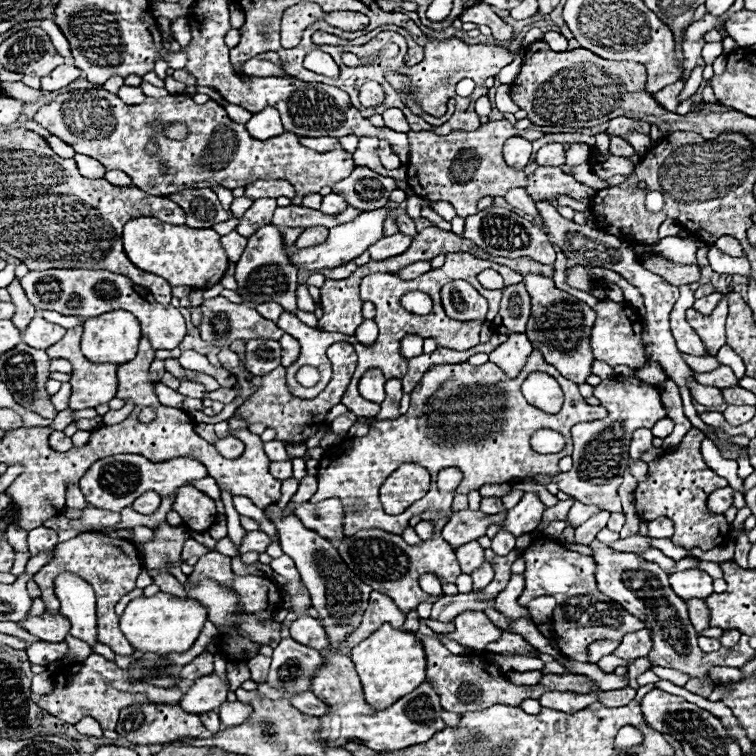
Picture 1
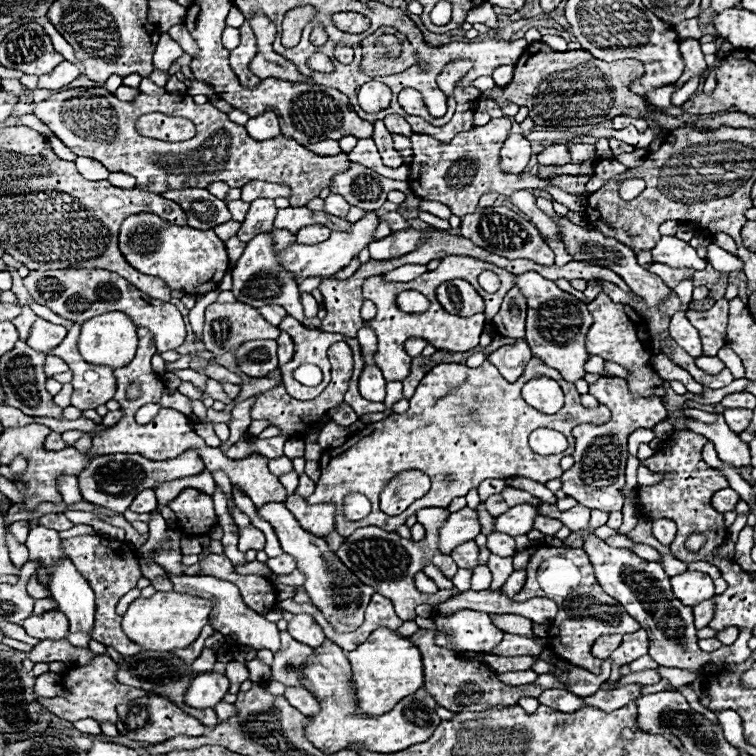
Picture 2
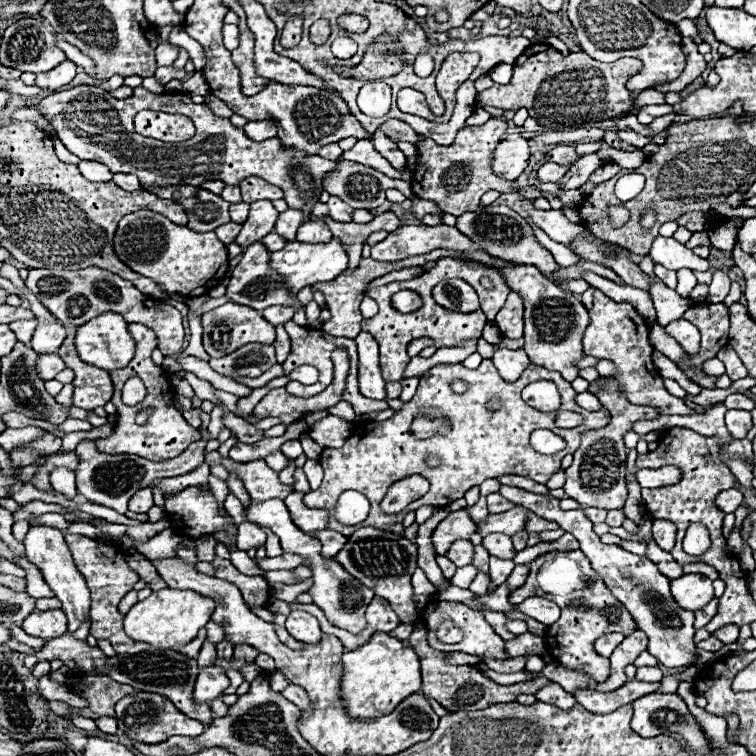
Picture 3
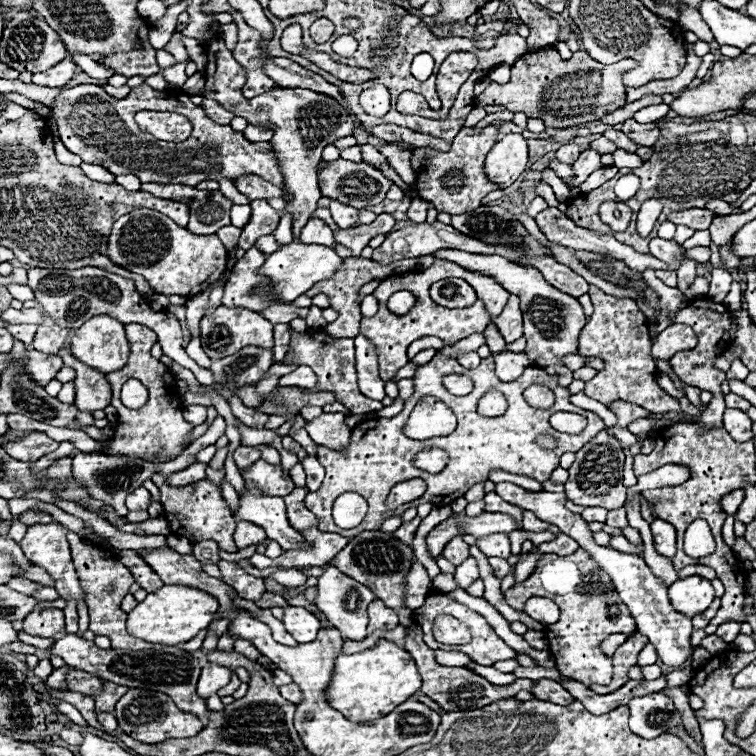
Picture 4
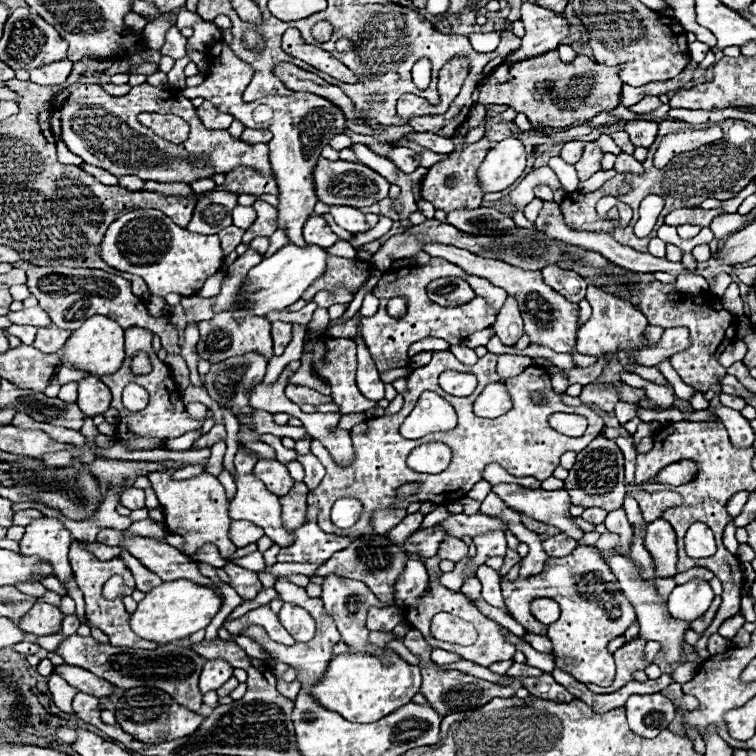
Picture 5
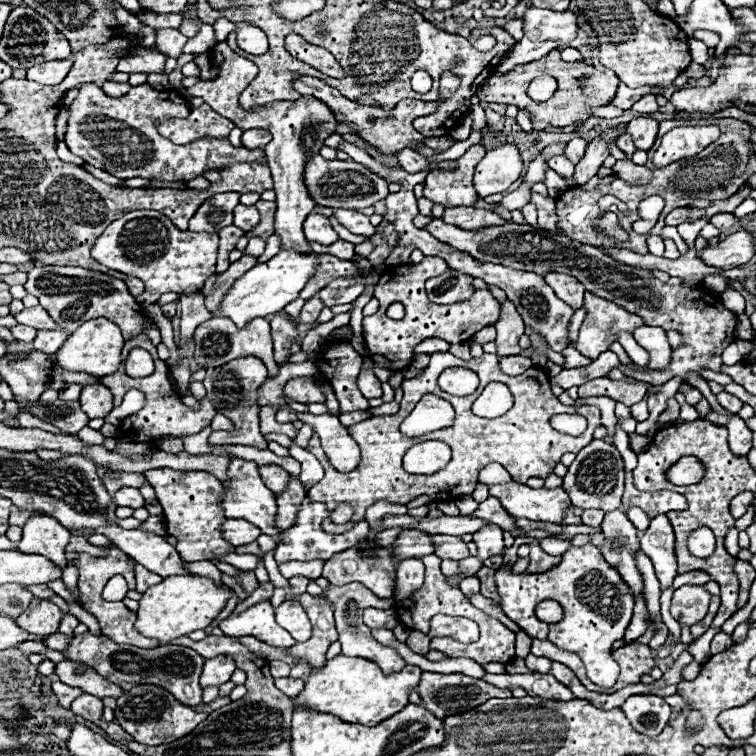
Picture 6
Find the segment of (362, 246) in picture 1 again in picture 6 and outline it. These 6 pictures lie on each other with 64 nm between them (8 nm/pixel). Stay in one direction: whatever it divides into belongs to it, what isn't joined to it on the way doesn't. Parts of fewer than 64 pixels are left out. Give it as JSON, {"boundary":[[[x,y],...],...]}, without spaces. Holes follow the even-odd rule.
{"boundary":[[[280,250],[274,258],[270,258],[264,264],[256,264],[246,272],[246,276],[238,278],[230,292],[226,294],[220,312],[212,312],[212,316],[226,316],[238,324],[238,328],[244,328],[254,318],[266,318],[272,316],[290,302],[294,302],[300,294],[300,290],[306,286],[306,282],[314,276],[318,268],[318,256],[316,252],[296,252],[296,250]]]}

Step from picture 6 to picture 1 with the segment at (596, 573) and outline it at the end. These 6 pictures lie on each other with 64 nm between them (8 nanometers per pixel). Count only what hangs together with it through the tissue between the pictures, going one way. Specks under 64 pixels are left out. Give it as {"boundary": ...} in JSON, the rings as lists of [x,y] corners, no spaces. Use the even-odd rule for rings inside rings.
{"boundary":[[[540,538],[532,542],[522,558],[526,560],[526,588],[517,602],[526,606],[539,596],[554,596],[556,608],[552,614],[554,624],[554,642],[560,652],[572,660],[584,662],[586,650],[596,640],[622,640],[624,634],[636,632],[638,628],[646,628],[642,620],[628,614],[618,602],[602,596],[596,588],[596,562],[592,556],[584,556],[574,550],[562,548],[558,542],[550,538]]]}

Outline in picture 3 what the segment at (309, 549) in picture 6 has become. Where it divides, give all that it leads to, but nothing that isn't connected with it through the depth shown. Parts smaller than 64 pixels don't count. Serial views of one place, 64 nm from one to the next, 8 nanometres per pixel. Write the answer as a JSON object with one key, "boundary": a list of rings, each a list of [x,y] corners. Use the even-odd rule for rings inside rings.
{"boundary":[[[322,530],[322,532],[316,532],[314,536],[322,540],[322,556],[336,556],[338,550],[342,550],[342,546],[346,544],[346,536],[334,530]],[[284,552],[282,556],[276,556],[274,558],[265,557],[264,560],[256,560],[256,562],[258,562],[258,566],[262,570],[294,570],[296,566],[302,564],[302,558]]]}

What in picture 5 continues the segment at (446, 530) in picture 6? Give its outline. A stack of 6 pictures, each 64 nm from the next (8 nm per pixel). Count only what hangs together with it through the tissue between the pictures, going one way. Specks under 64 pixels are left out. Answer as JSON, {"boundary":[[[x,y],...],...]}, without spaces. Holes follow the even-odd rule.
{"boundary":[[[452,514],[444,522],[440,522],[440,526],[446,526],[450,536],[456,536],[456,538],[478,536],[478,534],[490,532],[490,530],[502,530],[502,532],[508,530],[508,524],[504,520],[494,518],[494,516],[486,516],[486,514],[474,514],[474,516]]]}

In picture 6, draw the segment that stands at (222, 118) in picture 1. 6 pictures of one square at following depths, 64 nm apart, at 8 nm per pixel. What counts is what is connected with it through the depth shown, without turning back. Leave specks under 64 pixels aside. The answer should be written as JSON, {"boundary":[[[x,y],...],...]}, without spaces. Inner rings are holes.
{"boundary":[[[82,84],[82,114],[68,114],[66,138],[70,152],[84,158],[88,164],[110,172],[112,176],[148,178],[168,182],[188,182],[202,176],[206,170],[222,170],[238,162],[266,162],[264,150],[236,148],[228,140],[194,140],[184,146],[176,146],[164,140],[154,128],[154,120],[188,118],[188,102],[178,92],[158,92],[150,84],[130,88],[122,98],[110,98],[96,84]]]}

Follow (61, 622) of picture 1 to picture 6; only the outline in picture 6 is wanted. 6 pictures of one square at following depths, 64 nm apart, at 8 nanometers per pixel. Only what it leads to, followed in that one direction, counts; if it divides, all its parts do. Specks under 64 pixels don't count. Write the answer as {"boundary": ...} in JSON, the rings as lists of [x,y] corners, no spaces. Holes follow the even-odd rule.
{"boundary":[[[34,598],[32,604],[26,608],[26,612],[22,612],[22,616],[16,618],[16,622],[20,628],[24,628],[30,634],[50,636],[50,634],[58,632],[62,616],[64,616],[64,612],[56,604]]]}

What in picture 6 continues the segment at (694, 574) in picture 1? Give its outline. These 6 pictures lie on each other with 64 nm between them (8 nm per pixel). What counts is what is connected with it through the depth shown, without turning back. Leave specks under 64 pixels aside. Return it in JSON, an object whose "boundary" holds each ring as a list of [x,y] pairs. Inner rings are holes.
{"boundary":[[[692,584],[680,586],[674,590],[670,612],[680,624],[686,624],[686,626],[696,624],[706,616],[710,598],[712,594],[704,586],[692,586]]]}

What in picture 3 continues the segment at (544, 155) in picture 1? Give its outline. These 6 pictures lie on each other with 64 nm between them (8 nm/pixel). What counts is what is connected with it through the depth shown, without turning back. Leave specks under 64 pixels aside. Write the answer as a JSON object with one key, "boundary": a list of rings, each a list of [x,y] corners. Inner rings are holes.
{"boundary":[[[558,144],[544,158],[546,162],[554,162],[554,164],[572,164],[576,160],[576,152],[572,144]]]}

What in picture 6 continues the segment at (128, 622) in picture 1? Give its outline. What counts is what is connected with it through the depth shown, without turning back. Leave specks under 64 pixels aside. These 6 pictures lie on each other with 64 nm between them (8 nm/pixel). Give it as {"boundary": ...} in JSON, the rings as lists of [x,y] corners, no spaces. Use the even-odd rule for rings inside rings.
{"boundary":[[[170,576],[160,584],[152,586],[144,592],[140,600],[140,608],[136,612],[136,630],[146,638],[156,638],[162,644],[172,642],[174,638],[188,636],[190,632],[202,630],[210,626],[210,622],[222,612],[230,592],[226,588],[218,588],[210,578],[204,576]]]}

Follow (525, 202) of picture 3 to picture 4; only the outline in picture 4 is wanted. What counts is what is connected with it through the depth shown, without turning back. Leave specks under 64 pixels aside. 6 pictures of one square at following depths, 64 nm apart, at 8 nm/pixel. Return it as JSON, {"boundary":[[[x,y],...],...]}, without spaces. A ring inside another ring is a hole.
{"boundary":[[[546,208],[542,210],[536,218],[536,224],[538,228],[548,236],[548,240],[552,240],[554,244],[560,244],[560,246],[566,246],[566,248],[572,248],[572,250],[586,250],[586,252],[598,252],[598,254],[608,254],[608,256],[614,256],[626,264],[630,264],[630,268],[638,268],[640,272],[644,268],[668,268],[668,264],[662,264],[660,260],[654,260],[654,256],[650,254],[640,254],[640,252],[634,252],[630,246],[626,244],[620,244],[618,240],[614,240],[610,234],[598,234],[598,232],[592,232],[592,230],[586,230],[586,228],[580,228],[576,226],[570,218],[566,218],[566,214],[558,208]]]}

